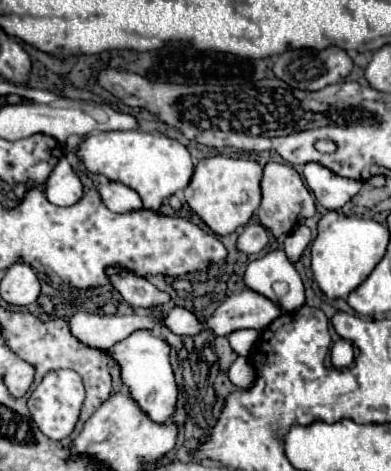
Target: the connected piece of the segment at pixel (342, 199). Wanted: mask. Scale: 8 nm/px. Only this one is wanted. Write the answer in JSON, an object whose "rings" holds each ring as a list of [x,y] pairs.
{"rings":[[[319,162],[305,164],[303,176],[319,202],[323,202],[323,206],[329,210],[339,210],[341,206],[345,206],[363,185],[362,182],[337,176]]]}

